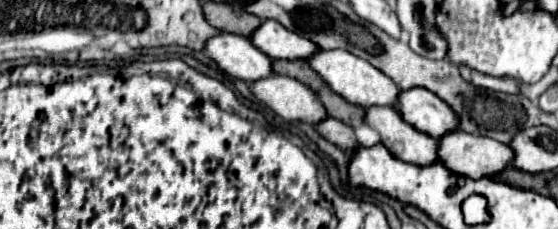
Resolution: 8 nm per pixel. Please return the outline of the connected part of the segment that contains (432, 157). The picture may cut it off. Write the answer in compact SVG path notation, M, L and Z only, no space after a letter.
M368 107L366 109L366 125L376 129L382 135L382 145L390 149L390 153L402 161L414 165L432 165L438 161L438 139L414 129L410 123L402 121L402 115L396 107Z

